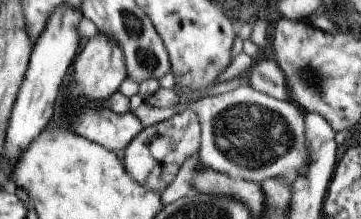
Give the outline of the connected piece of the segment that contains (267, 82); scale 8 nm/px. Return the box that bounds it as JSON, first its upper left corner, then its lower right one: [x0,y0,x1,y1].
[243,60,290,101]

